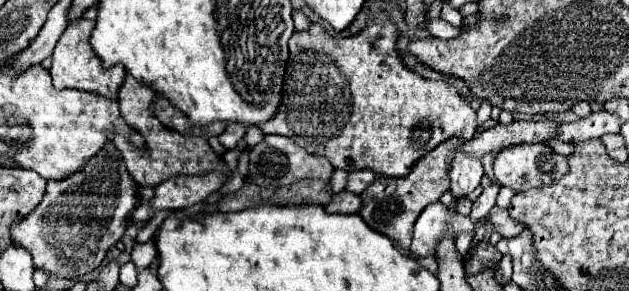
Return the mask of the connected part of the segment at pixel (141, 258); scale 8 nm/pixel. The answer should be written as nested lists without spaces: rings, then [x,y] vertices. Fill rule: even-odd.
[[[154,237],[148,243],[144,243],[144,245],[136,245],[134,251],[132,251],[132,263],[136,265],[136,271],[146,269],[156,255],[158,255],[158,251],[156,251]]]

